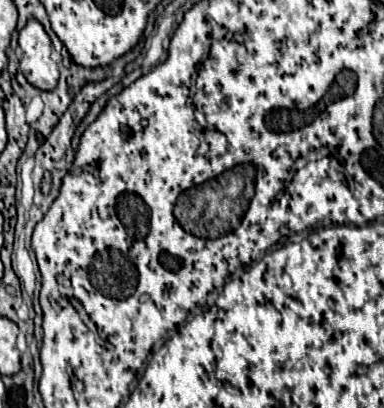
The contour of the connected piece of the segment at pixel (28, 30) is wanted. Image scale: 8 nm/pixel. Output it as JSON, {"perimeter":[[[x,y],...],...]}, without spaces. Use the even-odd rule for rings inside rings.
{"perimeter":[[[29,20],[19,32],[19,46],[23,50],[21,70],[25,78],[39,90],[53,90],[59,80],[59,68],[51,60],[51,38],[37,20]]]}

